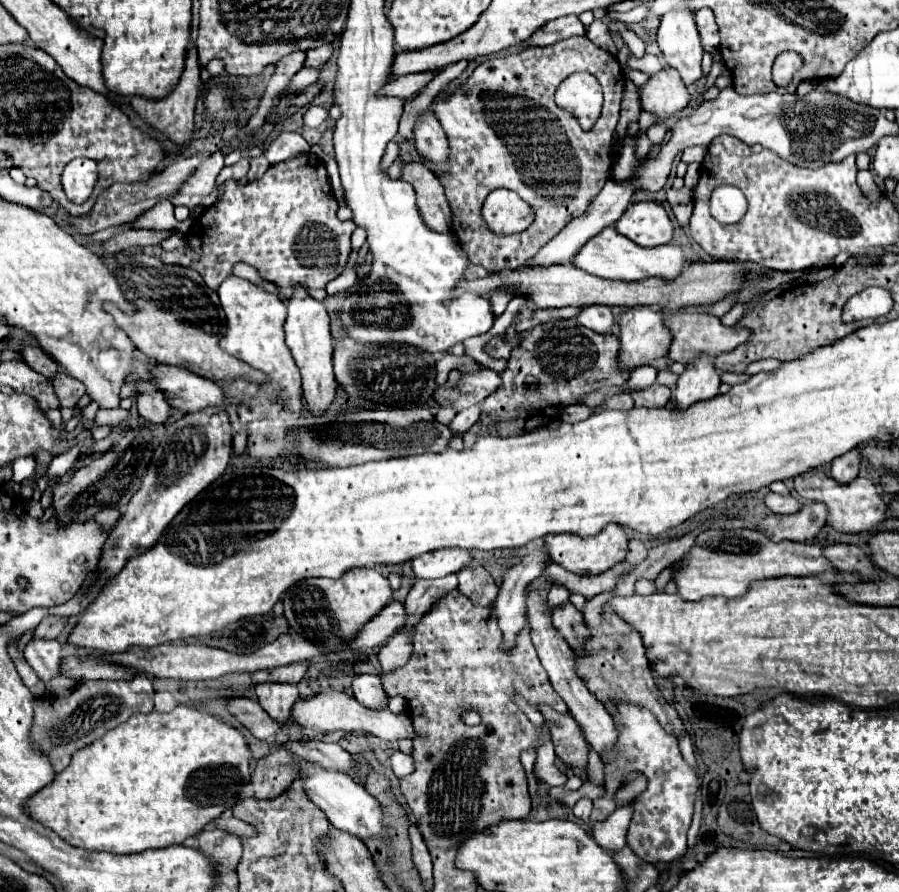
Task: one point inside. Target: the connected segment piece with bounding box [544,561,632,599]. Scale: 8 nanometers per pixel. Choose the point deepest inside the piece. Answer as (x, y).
(589, 585)

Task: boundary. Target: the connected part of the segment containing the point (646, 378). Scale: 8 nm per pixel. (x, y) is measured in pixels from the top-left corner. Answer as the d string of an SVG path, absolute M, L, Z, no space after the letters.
M648 365L636 367L628 379L628 391L650 387L656 381L656 375L658 375L658 369L654 369L654 367L648 367Z

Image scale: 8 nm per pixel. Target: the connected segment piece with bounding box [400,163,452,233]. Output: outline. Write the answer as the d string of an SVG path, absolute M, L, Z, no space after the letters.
M406 163L400 173L402 181L408 181L416 191L416 207L422 221L438 233L450 233L452 211L444 197L444 189L438 177L422 163Z

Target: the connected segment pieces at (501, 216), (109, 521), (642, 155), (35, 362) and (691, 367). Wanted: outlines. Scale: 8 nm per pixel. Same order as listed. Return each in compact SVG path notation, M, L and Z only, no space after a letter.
M496 189L486 197L482 217L492 233L516 235L532 225L534 211L518 197L518 193L510 189Z
M104 507L95 515L95 520L106 530L110 530L121 518L122 513L113 507Z
M642 131L642 133L640 133L640 137L638 137L638 143L636 143L636 147L634 147L636 157L638 157L640 161L644 161L644 159L650 155L650 151L652 151L652 147L654 147L654 145L656 145L656 143L652 143L652 141L648 139L646 131Z
M24 347L22 353L24 353L24 361L26 361L34 371L38 371L40 375L50 377L50 379L56 377L56 373L58 373L56 361L54 361L48 353L44 353L40 347Z
M708 355L696 357L696 361L686 365L686 371L676 383L676 405L678 409L688 409L692 403L706 401L718 395L720 373Z

